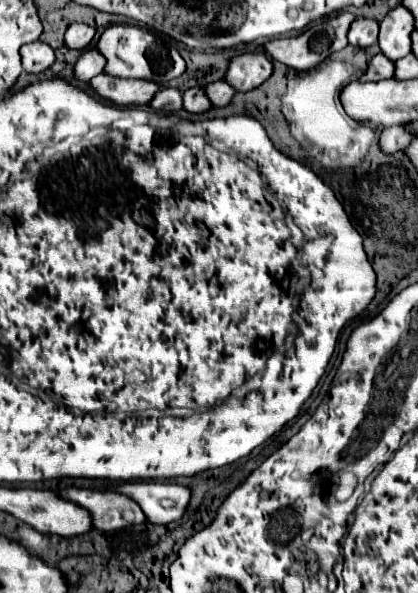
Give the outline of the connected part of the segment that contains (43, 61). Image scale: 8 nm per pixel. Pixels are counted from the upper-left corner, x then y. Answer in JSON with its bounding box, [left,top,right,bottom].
[20,41,54,73]

